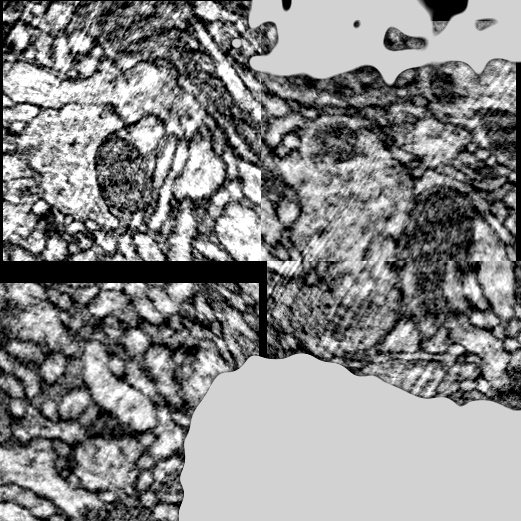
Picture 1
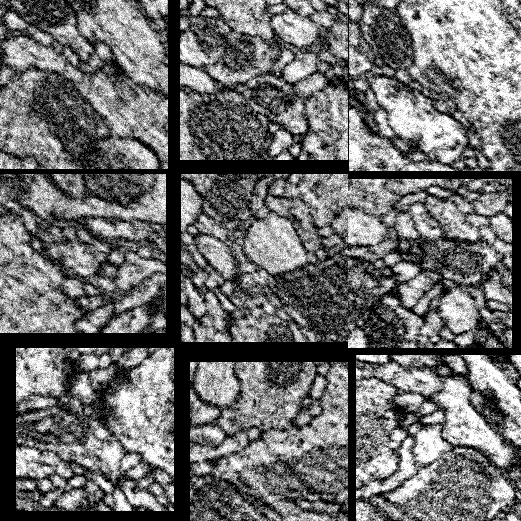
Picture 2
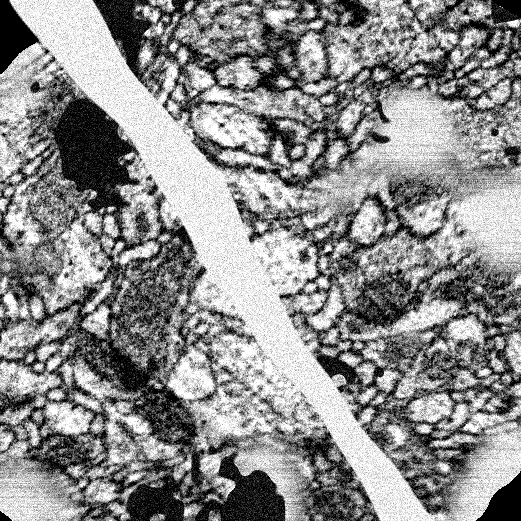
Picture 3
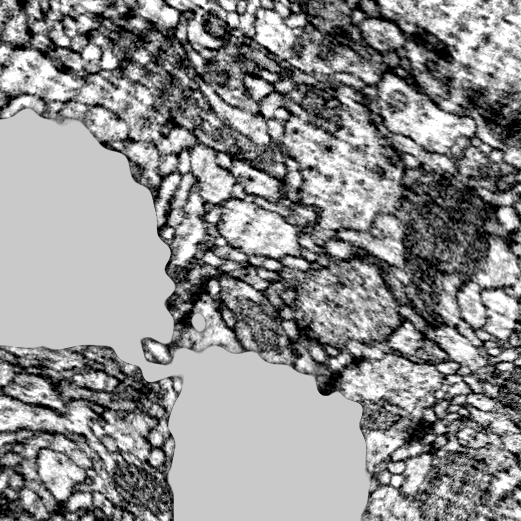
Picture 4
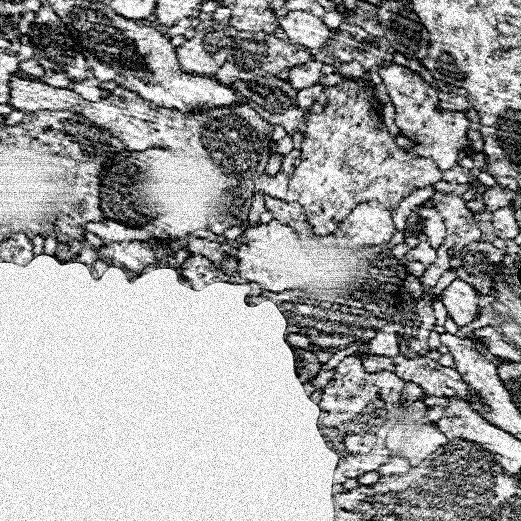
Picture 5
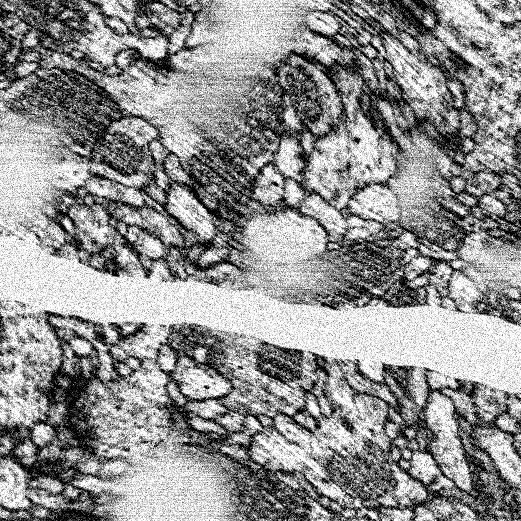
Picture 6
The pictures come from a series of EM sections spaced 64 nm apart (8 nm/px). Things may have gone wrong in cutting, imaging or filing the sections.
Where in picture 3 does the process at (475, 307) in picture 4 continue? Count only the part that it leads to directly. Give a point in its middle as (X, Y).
(138, 425)

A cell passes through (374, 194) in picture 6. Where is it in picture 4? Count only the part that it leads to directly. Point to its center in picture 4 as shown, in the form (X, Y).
(387, 244)

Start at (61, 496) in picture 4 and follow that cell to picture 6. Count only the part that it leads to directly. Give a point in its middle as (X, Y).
(6, 484)

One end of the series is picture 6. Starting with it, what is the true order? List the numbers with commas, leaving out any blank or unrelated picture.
6, 2, 5, 3, 1, 4

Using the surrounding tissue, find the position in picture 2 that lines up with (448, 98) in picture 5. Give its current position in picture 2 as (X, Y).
(440, 104)

